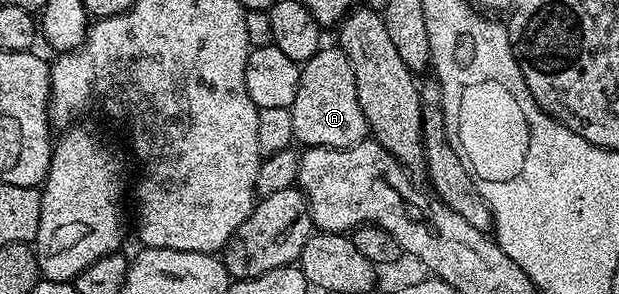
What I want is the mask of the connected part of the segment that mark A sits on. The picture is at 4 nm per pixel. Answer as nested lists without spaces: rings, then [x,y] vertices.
[[[337,45],[320,46],[316,55],[302,64],[297,97],[291,102],[293,133],[304,148],[355,147],[368,138],[369,132],[361,101],[357,101],[357,81],[349,57]]]

